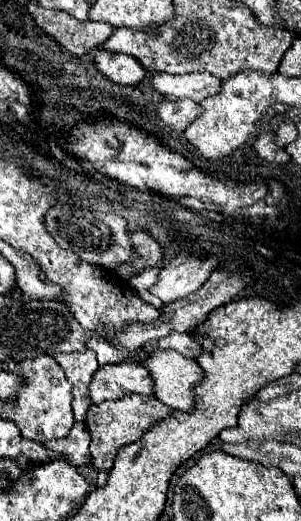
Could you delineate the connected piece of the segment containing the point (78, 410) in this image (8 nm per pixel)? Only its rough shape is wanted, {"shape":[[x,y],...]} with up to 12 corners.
{"shape":[[95,352],[55,354],[73,384],[75,420],[89,408],[89,382]]}

